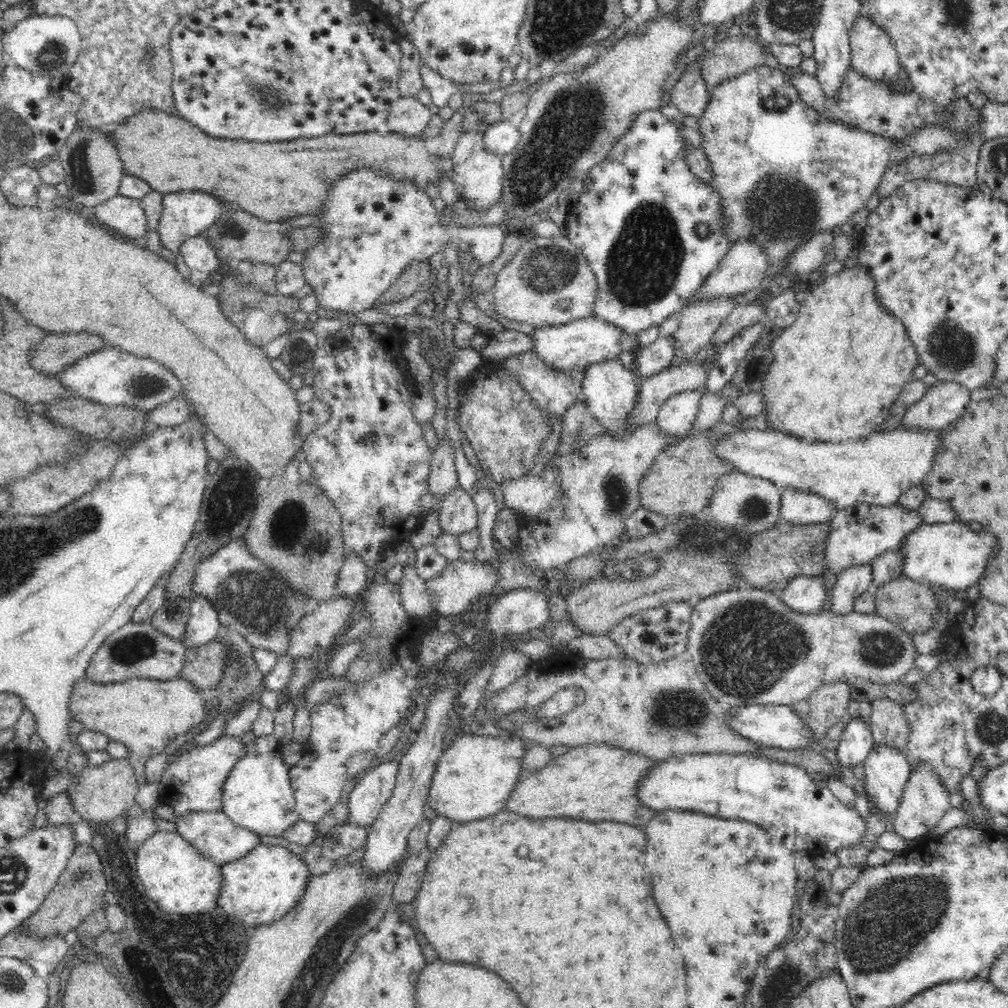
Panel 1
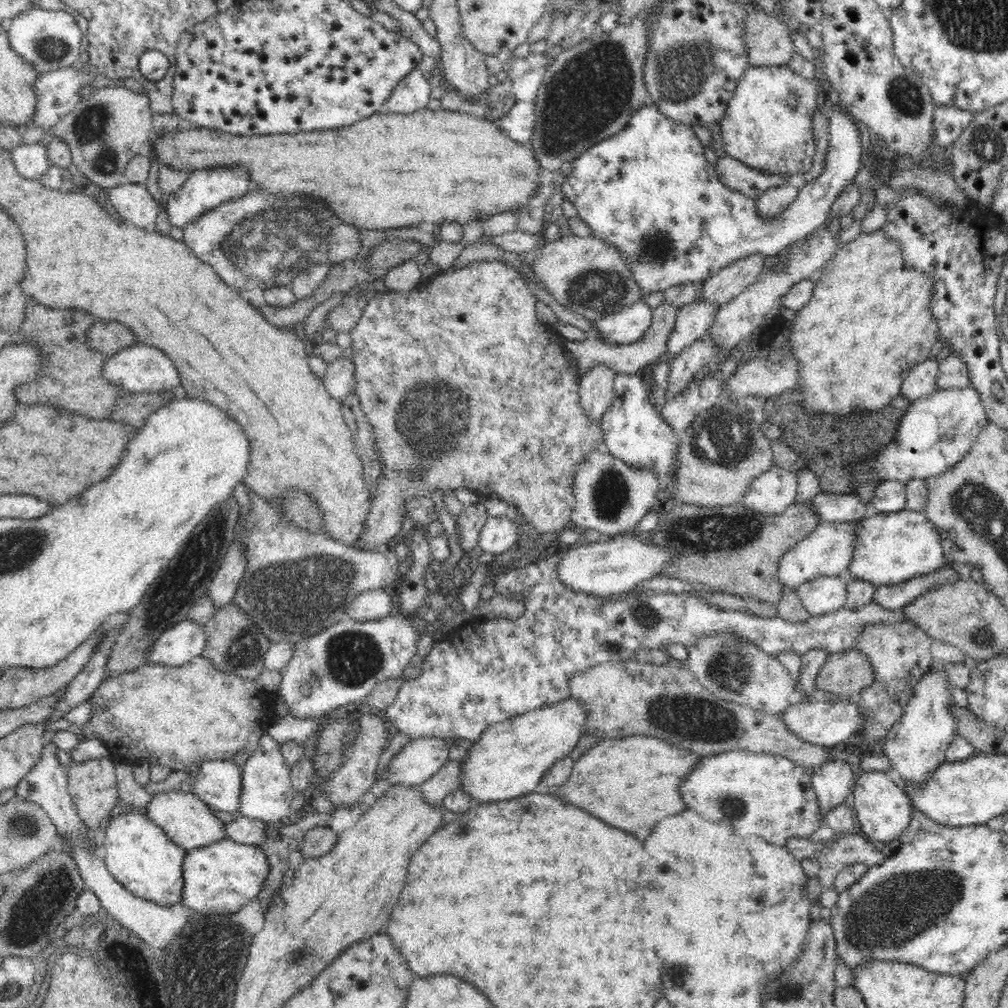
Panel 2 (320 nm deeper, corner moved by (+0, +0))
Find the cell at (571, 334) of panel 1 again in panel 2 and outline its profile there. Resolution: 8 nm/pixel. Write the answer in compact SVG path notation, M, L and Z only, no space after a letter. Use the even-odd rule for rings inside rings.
M640 300L592 323L601 336L614 344L624 345L638 342L650 328L652 320L653 309Z

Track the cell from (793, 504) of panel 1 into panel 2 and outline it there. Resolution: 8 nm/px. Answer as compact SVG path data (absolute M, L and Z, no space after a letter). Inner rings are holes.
M822 493L810 500L811 508L823 523L862 520L871 513L870 507L856 493Z

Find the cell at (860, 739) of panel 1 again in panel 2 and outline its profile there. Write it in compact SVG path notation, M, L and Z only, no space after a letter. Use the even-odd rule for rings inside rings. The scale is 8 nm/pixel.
M843 754L844 758L836 758L836 760L830 760L828 763L823 764L821 767L817 767L814 770L814 775L811 776L811 785L817 798L817 803L821 814L826 816L826 812L830 808L838 806L838 804L844 804L848 795L853 792L853 780L852 768L850 764L845 760L846 754Z

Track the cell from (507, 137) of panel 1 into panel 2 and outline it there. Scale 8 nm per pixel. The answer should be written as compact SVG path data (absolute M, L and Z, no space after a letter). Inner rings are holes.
M535 99L516 101L514 106L501 118L501 127L516 142L530 142L536 122Z

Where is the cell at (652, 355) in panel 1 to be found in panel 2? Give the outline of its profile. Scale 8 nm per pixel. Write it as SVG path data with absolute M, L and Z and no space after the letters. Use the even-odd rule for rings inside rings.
M698 298L680 307L676 314L674 328L668 336L666 350L679 355L684 347L707 334L710 326L716 320L718 310L719 306L716 303L702 301Z

